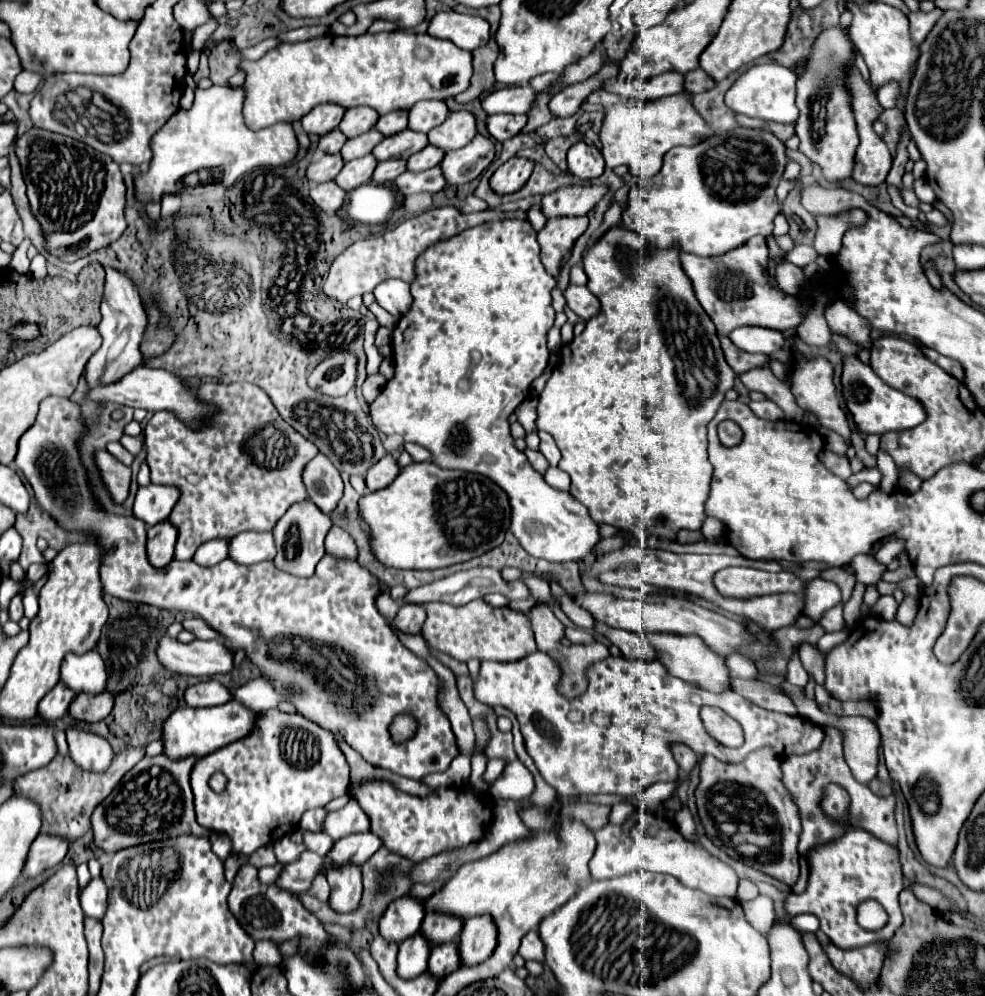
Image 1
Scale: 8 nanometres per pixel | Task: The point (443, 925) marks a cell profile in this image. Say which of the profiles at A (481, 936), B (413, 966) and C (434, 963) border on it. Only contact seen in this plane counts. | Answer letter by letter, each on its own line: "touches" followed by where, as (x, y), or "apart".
A: touches (460, 931)
B: touches (425, 939)
C: touches (444, 943)

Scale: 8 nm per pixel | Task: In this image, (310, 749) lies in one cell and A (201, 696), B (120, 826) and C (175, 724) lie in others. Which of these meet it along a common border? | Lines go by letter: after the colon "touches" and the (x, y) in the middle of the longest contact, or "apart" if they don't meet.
A: apart
B: touches (193, 802)
C: touches (232, 741)

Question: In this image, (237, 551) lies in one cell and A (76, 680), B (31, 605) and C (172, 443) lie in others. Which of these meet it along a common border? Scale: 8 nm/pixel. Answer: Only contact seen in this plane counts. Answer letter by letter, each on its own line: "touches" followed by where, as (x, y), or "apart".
A: apart
B: apart
C: touches (250, 530)

